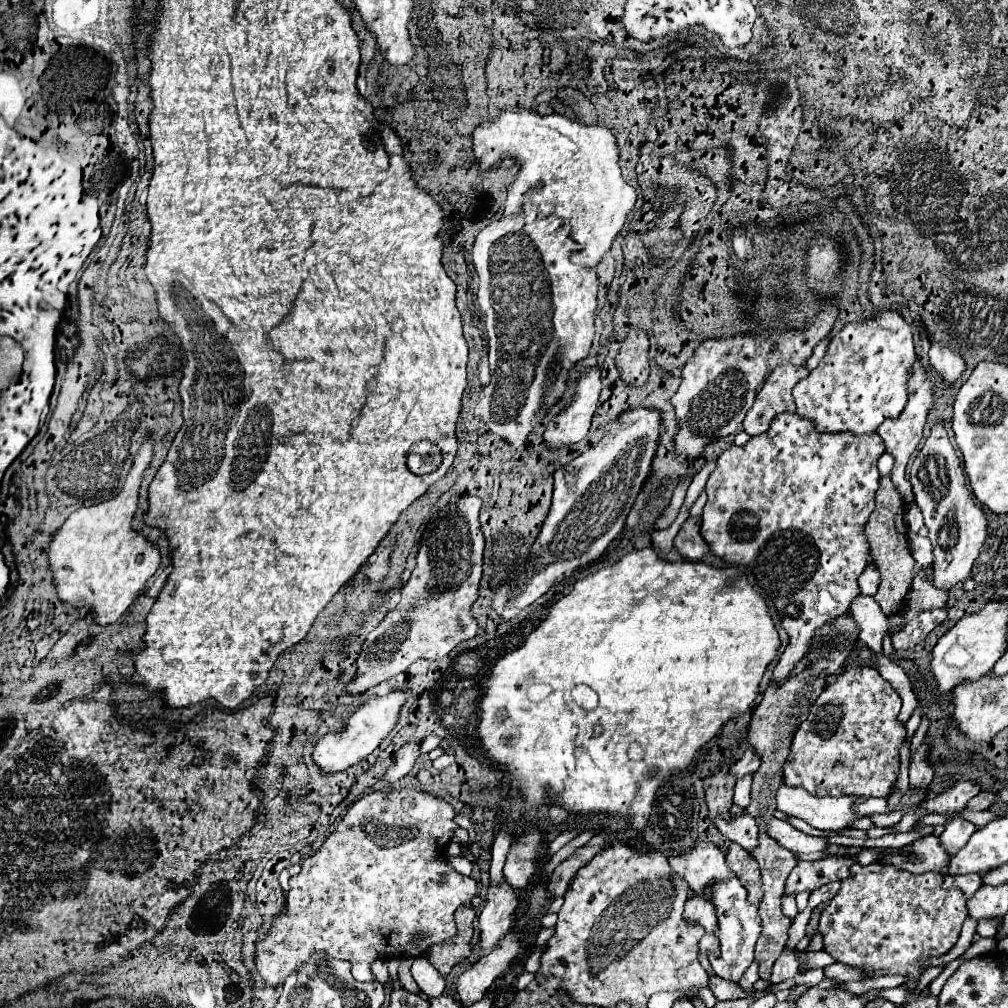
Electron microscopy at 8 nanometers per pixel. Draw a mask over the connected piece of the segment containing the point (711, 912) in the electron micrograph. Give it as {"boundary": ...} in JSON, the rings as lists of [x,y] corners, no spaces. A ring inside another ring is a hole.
{"boundary":[[[689,897],[687,899],[683,919],[687,923],[697,923],[705,929],[705,933],[715,935],[715,925],[717,925],[715,909],[711,909],[711,905],[707,905],[707,901],[703,901],[703,897]]]}

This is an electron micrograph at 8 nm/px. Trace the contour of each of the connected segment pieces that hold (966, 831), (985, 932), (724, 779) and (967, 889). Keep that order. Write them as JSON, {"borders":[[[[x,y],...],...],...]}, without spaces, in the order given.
{"borders":[[[[947,815],[947,817],[949,817],[949,823],[945,825],[945,831],[939,839],[941,839],[941,847],[947,849],[945,853],[949,853],[949,857],[953,857],[969,841],[969,837],[977,831],[977,827],[965,819],[961,819],[959,815]]],[[[983,919],[983,921],[979,921],[977,933],[981,937],[995,937],[995,933],[997,933],[997,919]]],[[[729,767],[717,769],[711,777],[707,777],[707,805],[709,805],[709,817],[715,823],[717,817],[723,817],[725,821],[731,819],[731,805],[733,805],[733,785],[735,779],[729,775]]],[[[967,873],[967,875],[957,875],[957,877],[945,875],[945,883],[949,883],[951,887],[961,889],[961,891],[965,893],[965,897],[969,899],[969,897],[975,893],[975,889],[983,883],[983,879],[981,879],[981,875],[977,875],[977,873]]]]}

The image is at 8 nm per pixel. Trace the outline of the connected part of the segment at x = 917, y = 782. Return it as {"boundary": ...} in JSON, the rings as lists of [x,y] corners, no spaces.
{"boundary":[[[925,743],[913,755],[913,761],[909,765],[909,779],[911,779],[913,789],[923,789],[925,793],[929,791],[929,783],[933,779],[933,767],[927,763],[927,745]]]}

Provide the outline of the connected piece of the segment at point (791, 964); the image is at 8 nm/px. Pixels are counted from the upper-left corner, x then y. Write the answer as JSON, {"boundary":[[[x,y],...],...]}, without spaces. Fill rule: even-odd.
{"boundary":[[[783,953],[773,965],[771,983],[781,983],[781,981],[787,981],[787,979],[793,979],[793,977],[797,977],[797,973],[799,973],[797,955],[795,953]]]}

